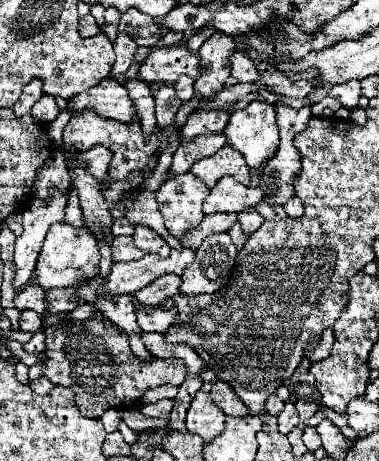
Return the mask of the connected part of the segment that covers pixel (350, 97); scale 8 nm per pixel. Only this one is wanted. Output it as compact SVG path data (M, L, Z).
M347 81L341 85L333 85L329 91L329 97L337 99L345 109L355 109L361 97L361 87L359 81Z

